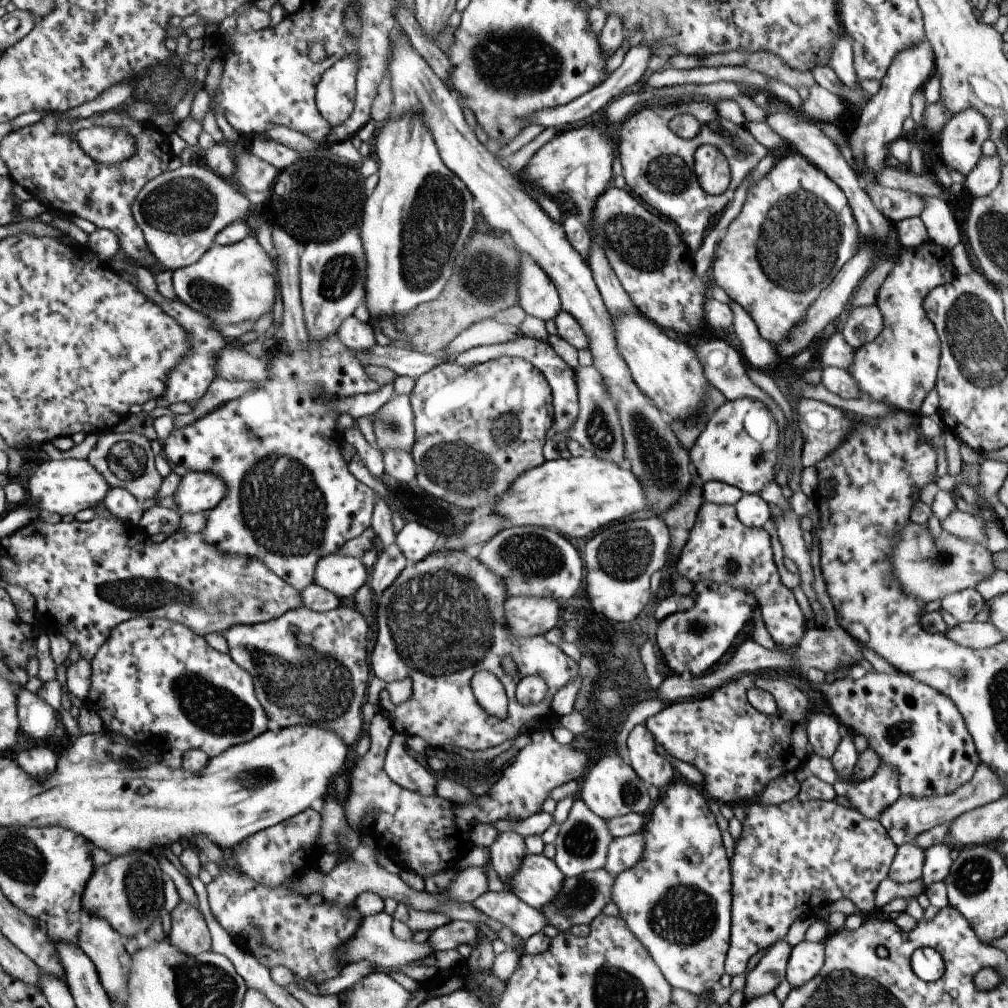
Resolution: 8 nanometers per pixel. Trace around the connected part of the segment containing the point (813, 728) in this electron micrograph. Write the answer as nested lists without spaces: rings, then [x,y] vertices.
[[[809,711],[806,720],[806,737],[810,753],[817,754],[821,758],[831,758],[842,736],[841,724],[833,714],[825,715]]]

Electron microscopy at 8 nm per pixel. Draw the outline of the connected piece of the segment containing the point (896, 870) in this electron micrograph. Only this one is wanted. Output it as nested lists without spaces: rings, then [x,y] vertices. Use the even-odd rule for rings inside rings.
[[[912,842],[896,847],[896,853],[891,861],[887,878],[897,884],[913,882],[921,878],[924,851]]]

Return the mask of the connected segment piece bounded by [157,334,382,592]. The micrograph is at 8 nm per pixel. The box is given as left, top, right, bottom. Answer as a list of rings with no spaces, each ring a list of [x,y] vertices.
[[[337,334],[322,343],[315,343],[310,340],[310,344],[306,345],[305,349],[298,349],[297,351],[289,350],[283,343],[279,348],[271,351],[269,357],[272,375],[266,383],[256,383],[255,388],[247,394],[242,394],[234,401],[225,403],[207,416],[198,418],[194,423],[188,424],[185,428],[174,429],[165,440],[157,443],[157,447],[171,466],[181,465],[187,471],[213,471],[220,474],[228,484],[228,495],[217,505],[217,508],[208,511],[208,523],[203,532],[206,536],[205,541],[217,547],[217,550],[225,555],[243,555],[245,558],[262,560],[273,572],[277,573],[277,576],[292,584],[293,588],[296,588],[299,592],[303,592],[315,582],[317,563],[324,556],[336,554],[345,543],[361,536],[371,526],[371,518],[373,518],[373,513],[376,510],[376,492],[351,474],[351,470],[349,470],[349,466],[347,466],[347,462],[341,454],[343,437],[341,432],[335,430],[335,424],[337,424],[340,413],[329,408],[324,400],[327,397],[348,397],[359,393],[368,395],[381,390],[382,385],[368,375],[366,368],[353,354],[353,350]]]

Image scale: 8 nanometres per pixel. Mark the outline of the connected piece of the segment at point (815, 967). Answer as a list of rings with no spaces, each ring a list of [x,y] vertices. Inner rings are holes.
[[[801,940],[791,947],[784,979],[792,988],[809,982],[824,963],[824,944]]]

